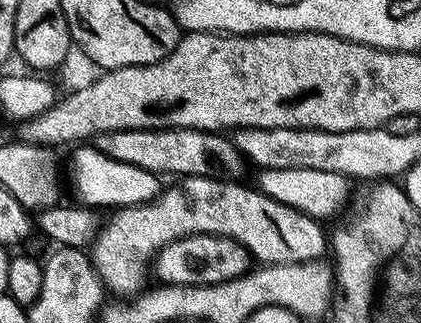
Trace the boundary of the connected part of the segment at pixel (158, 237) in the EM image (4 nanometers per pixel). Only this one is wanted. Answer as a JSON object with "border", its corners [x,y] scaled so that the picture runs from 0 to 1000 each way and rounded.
{"border":[[[442,548],[435,551],[430,585],[409,585],[382,594],[368,622],[349,635],[309,635],[273,650],[266,675],[257,672],[245,687],[238,724],[214,755],[214,805],[221,833],[238,858],[238,876],[259,910],[283,913],[304,926],[316,913],[344,904],[356,870],[356,811],[378,783],[385,765],[394,765],[409,746],[435,734],[454,734],[458,721],[496,721],[504,734],[544,734],[568,759],[582,759],[591,786],[608,796],[610,811],[644,814],[648,820],[677,820],[679,814],[708,814],[710,808],[746,808],[772,793],[774,721],[760,712],[762,687],[743,672],[732,672],[708,650],[656,625],[653,616],[632,607],[608,579],[587,585],[580,567],[558,557],[513,557],[506,548]]]}

